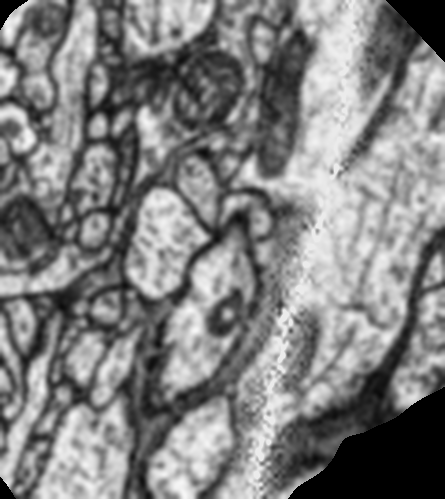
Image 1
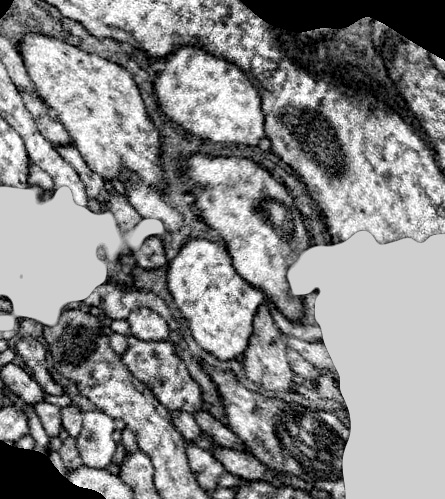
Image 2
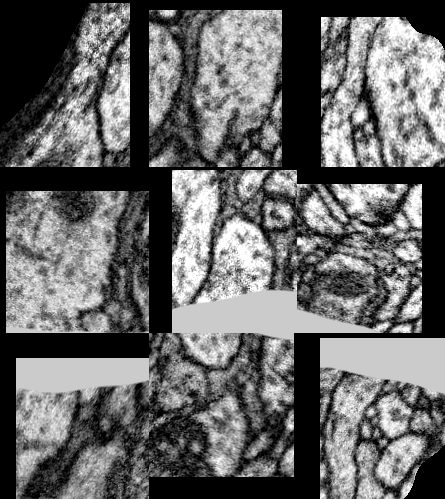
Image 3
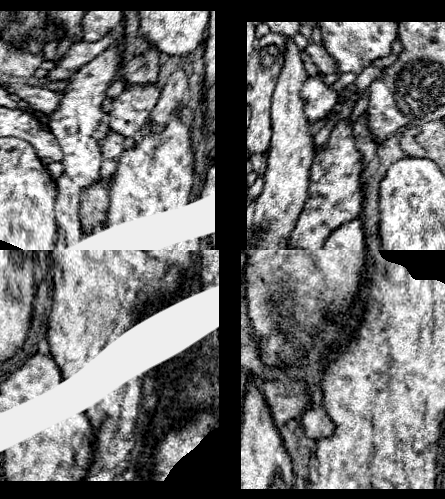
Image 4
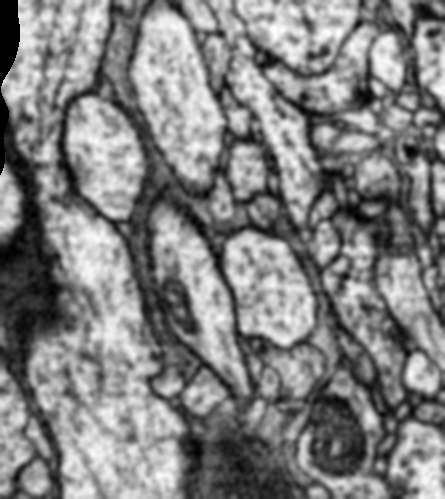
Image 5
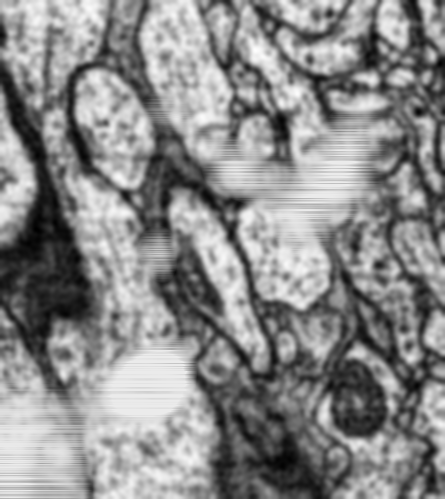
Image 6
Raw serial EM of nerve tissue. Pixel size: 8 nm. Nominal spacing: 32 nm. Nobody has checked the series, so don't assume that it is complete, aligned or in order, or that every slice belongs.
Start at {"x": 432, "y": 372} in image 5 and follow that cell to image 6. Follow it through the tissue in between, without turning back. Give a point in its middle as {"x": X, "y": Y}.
{"x": 440, "y": 335}

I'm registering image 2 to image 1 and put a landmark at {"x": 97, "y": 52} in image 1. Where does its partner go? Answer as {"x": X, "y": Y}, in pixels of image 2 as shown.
{"x": 208, "y": 493}

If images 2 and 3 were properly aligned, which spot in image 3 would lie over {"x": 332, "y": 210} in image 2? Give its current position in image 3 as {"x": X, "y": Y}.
{"x": 101, "y": 263}

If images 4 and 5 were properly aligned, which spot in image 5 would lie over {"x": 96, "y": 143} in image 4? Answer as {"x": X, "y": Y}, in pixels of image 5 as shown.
{"x": 249, "y": 112}

